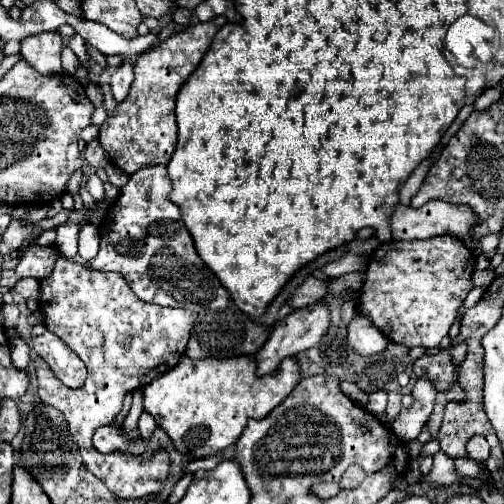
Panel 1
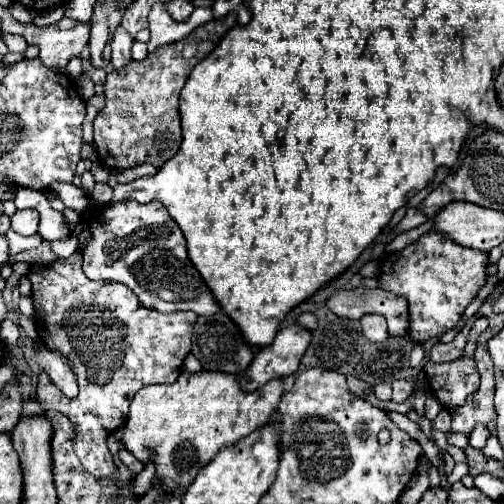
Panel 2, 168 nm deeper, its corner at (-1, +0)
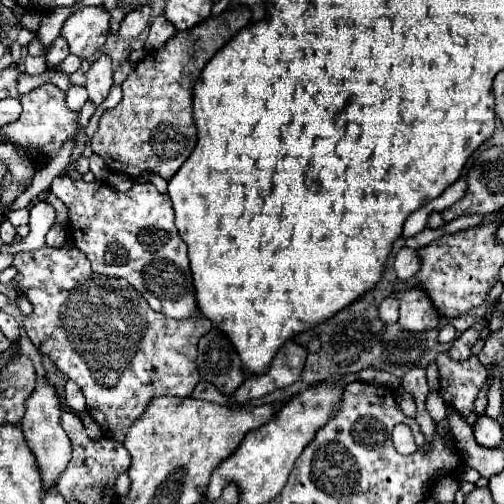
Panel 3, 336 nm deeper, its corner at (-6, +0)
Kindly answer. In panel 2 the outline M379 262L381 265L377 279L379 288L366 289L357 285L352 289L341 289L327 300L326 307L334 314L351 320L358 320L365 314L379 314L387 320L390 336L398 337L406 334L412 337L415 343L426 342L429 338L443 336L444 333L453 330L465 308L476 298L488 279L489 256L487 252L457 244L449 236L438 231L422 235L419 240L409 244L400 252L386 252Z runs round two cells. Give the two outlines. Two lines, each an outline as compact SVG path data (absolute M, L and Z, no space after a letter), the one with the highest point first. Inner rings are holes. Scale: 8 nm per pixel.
M438 231L424 234L396 253L385 253L379 260L379 288L408 300L409 336L415 343L443 336L460 320L465 308L476 298L488 279L489 256L474 248L457 244Z
M357 285L352 289L341 289L327 300L326 307L332 310L334 314L351 320L358 320L362 318L362 316L365 316L365 314L379 314L387 320L387 328L390 336L398 337L404 336L404 334L409 335L410 321L408 300L404 298L404 296L393 294L382 288L366 289Z

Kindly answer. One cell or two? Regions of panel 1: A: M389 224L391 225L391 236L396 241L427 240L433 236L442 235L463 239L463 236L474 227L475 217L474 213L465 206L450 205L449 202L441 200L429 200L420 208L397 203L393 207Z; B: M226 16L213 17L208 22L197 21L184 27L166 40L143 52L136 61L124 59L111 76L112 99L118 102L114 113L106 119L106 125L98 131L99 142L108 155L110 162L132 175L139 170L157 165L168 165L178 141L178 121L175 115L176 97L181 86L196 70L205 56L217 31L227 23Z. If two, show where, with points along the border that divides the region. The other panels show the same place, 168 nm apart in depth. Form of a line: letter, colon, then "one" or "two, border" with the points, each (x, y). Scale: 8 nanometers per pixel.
A: one
B: two, border (133, 62), (133, 79), (130, 88), (127, 95), (118, 103)

